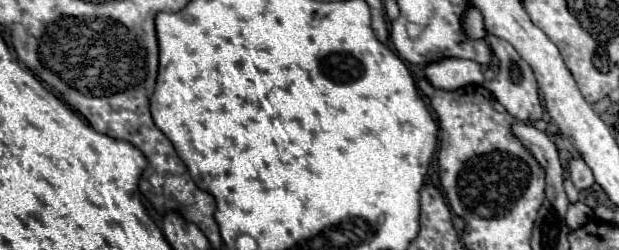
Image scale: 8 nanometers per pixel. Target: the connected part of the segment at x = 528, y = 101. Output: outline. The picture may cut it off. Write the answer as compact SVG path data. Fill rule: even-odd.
M492 33L486 35L486 41L490 43L494 55L496 55L498 61L500 61L500 71L498 71L498 75L496 75L490 83L484 83L486 89L494 95L494 99L496 99L500 105L504 105L504 109L506 109L514 119L518 119L518 121L538 121L538 119L542 119L544 109L542 109L542 105L540 105L538 83L536 83L536 79L534 79L534 73L532 73L530 65L516 53L516 49L514 49L508 41L504 41L504 39L500 39L500 37L492 35Z

